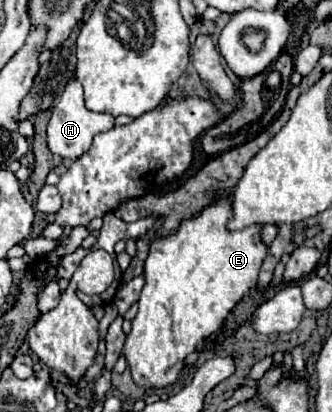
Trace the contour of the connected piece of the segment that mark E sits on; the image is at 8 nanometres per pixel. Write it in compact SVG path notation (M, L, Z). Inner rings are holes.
M215 191L215 203L209 203L193 215L191 219L183 219L181 225L171 231L167 237L155 239L149 245L149 255L145 259L145 285L141 297L137 301L139 311L135 315L133 329L127 335L123 355L133 373L133 381L141 387L167 387L175 383L183 371L183 361L189 353L195 351L197 343L211 333L219 331L223 319L231 313L231 309L241 301L245 293L249 293L257 285L259 269L263 259L267 257L269 247L261 241L263 225L251 225L243 231L229 231L227 223L231 221L231 195L223 191Z

